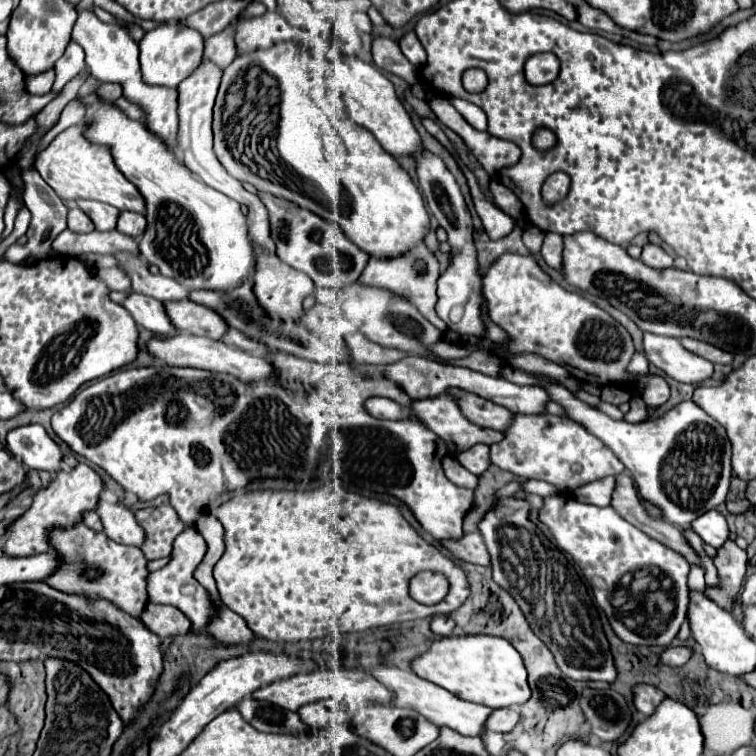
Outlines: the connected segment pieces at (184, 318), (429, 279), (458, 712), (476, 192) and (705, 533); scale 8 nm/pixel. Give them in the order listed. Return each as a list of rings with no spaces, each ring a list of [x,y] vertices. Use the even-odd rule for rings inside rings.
[[[166,301],[164,303],[166,315],[170,317],[174,329],[190,333],[190,335],[202,335],[210,339],[220,339],[228,325],[224,319],[214,313],[212,309],[206,309],[204,305],[194,305],[194,301]]]
[[[418,245],[410,253],[404,253],[404,255],[396,257],[396,259],[376,259],[376,257],[370,257],[364,273],[360,275],[360,281],[366,283],[366,285],[380,285],[380,287],[392,289],[394,293],[410,299],[418,307],[418,311],[432,325],[436,325],[440,331],[446,331],[446,323],[440,321],[440,317],[434,311],[434,305],[438,301],[438,297],[436,297],[436,281],[438,281],[438,275],[440,275],[440,271],[438,271],[436,257],[428,251],[426,245]]]
[[[376,665],[372,669],[372,675],[378,681],[382,681],[388,689],[392,689],[392,693],[394,693],[392,703],[394,705],[408,707],[408,709],[414,709],[414,711],[422,713],[430,723],[434,723],[438,727],[450,727],[450,729],[454,729],[462,735],[472,735],[472,737],[480,737],[486,729],[486,719],[492,713],[490,707],[458,699],[456,695],[448,693],[446,689],[442,689],[442,687],[438,687],[438,685],[426,681],[426,679],[420,679],[414,671],[404,671],[404,669],[388,667],[388,665]]]
[[[468,183],[468,187],[470,187],[472,201],[474,201],[474,209],[476,209],[478,217],[482,219],[488,237],[490,239],[502,239],[511,233],[514,227],[514,219],[510,215],[506,215],[502,209],[498,209],[492,201],[488,201],[484,197],[484,193],[480,191],[478,183]]]
[[[708,511],[704,513],[702,517],[698,517],[694,523],[692,523],[694,531],[702,537],[704,543],[720,549],[722,543],[728,541],[728,523],[726,519],[718,513],[718,511]]]

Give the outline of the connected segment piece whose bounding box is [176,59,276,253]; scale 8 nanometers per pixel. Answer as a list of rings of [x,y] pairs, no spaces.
[[[206,59],[186,81],[182,81],[182,85],[178,85],[178,147],[176,147],[176,151],[178,151],[178,155],[182,155],[184,165],[192,173],[196,173],[204,183],[208,183],[210,187],[222,191],[224,195],[228,195],[248,207],[250,239],[274,253],[276,247],[274,247],[274,241],[270,239],[266,207],[254,193],[248,193],[238,179],[230,177],[230,173],[226,173],[226,169],[222,169],[222,163],[216,159],[216,155],[212,151],[212,107],[214,107],[220,79],[222,79],[222,69]]]

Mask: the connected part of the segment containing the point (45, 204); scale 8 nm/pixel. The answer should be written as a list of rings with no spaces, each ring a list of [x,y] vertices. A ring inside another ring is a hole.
[[[35,134],[34,141],[30,141],[30,145],[26,145],[26,149],[18,155],[18,161],[16,161],[16,167],[22,171],[22,181],[24,181],[24,191],[22,191],[22,199],[24,199],[24,205],[30,209],[32,213],[32,221],[30,221],[30,227],[28,227],[28,245],[10,245],[4,253],[4,259],[10,261],[10,263],[22,263],[26,257],[36,257],[36,259],[42,259],[46,257],[46,253],[50,251],[50,245],[52,241],[56,239],[58,233],[62,233],[66,229],[66,215],[68,215],[68,207],[62,203],[62,199],[54,193],[54,189],[50,189],[50,185],[46,185],[42,181],[42,177],[38,173],[32,171],[32,161],[34,161],[34,153],[38,151],[38,145],[40,145],[40,139],[42,137],[39,134]]]

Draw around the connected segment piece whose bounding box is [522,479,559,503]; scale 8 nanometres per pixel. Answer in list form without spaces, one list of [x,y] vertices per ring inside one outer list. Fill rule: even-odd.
[[[531,479],[522,481],[522,491],[527,493],[527,495],[532,494],[542,497],[544,503],[545,497],[550,496],[559,490],[547,482]]]

